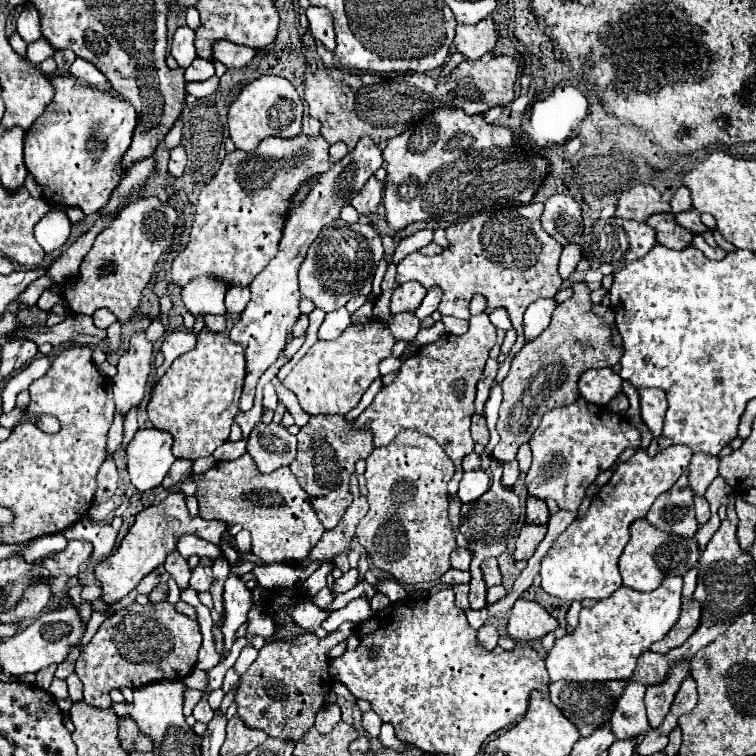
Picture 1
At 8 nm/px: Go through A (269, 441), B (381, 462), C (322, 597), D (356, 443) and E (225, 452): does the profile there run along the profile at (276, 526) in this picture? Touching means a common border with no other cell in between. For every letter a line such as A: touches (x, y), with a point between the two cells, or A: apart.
A: touches (260, 469)
B: apart
C: apart
D: touches (308, 497)
E: touches (231, 459)

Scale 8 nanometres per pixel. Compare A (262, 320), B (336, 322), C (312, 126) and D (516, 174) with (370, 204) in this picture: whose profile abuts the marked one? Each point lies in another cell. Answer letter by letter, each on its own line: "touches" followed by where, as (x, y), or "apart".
A: touches (361, 188)
B: apart
C: apart
D: touches (383, 190)

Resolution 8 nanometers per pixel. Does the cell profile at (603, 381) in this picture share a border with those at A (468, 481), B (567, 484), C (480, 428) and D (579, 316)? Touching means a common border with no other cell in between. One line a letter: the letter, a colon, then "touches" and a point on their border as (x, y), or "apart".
A: apart
B: touches (591, 402)
C: apart
D: touches (584, 371)

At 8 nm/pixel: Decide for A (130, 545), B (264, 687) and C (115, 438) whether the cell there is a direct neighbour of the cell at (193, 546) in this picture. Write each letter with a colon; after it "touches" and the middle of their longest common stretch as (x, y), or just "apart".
A: touches (197, 537)
B: apart
C: apart

